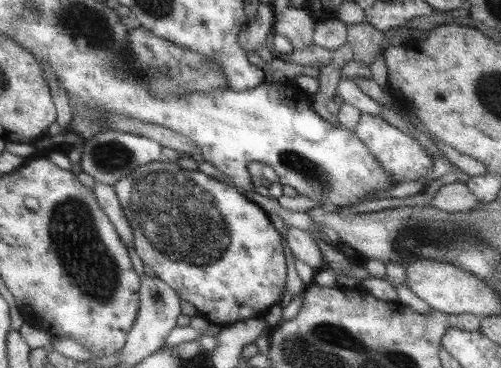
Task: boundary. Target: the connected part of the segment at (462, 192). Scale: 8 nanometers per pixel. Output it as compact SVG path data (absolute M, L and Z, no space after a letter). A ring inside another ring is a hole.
M454 182L441 186L428 205L446 212L456 212L469 211L478 206L478 202L479 200L474 196L467 184Z

